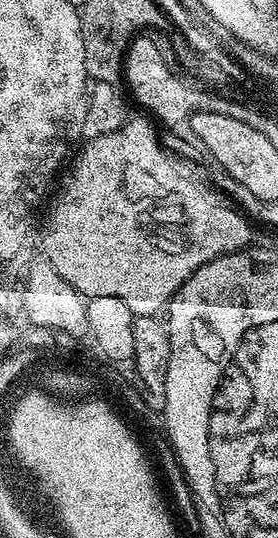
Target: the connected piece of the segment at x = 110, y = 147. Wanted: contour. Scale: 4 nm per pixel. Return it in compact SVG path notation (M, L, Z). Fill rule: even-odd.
M127 118L116 133L94 135L81 144L82 152L69 160L68 170L61 176L62 188L46 215L46 232L44 229L40 235L41 254L68 285L87 297L120 297L136 317L158 315L192 273L208 261L249 248L252 226L230 198L198 172L196 164L165 151L154 132L155 124L141 118Z

